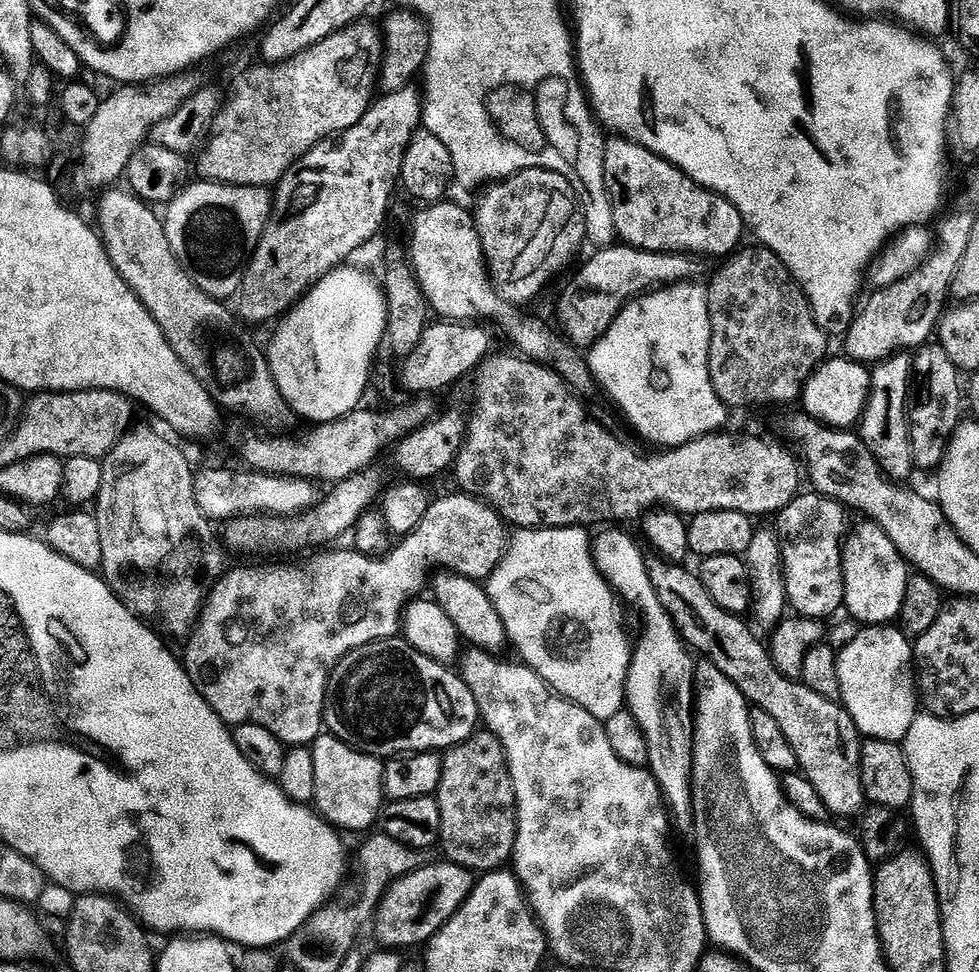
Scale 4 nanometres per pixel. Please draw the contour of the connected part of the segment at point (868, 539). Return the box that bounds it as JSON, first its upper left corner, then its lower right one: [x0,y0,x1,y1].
[844,522,910,626]

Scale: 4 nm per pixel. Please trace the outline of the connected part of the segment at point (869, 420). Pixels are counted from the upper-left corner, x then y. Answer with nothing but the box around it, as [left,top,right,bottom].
[858,364,916,484]

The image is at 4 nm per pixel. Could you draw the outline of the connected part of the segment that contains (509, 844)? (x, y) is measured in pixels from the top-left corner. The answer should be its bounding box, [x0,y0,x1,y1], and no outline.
[434,731,516,874]

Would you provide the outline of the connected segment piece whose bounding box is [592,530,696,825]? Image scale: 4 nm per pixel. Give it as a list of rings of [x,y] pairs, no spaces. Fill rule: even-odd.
[[[604,530],[600,537],[595,537],[592,545],[592,557],[596,569],[604,576],[604,580],[612,587],[613,592],[625,605],[633,604],[644,615],[644,633],[640,641],[635,641],[632,661],[628,667],[628,680],[624,683],[627,711],[634,714],[642,734],[646,738],[646,746],[650,750],[648,768],[652,777],[658,782],[661,797],[682,823],[691,825],[694,820],[692,811],[692,733],[694,731],[694,681],[696,666],[693,653],[687,644],[681,640],[679,630],[673,620],[658,600],[658,595],[650,584],[646,572],[645,553],[627,536],[624,530]]]

